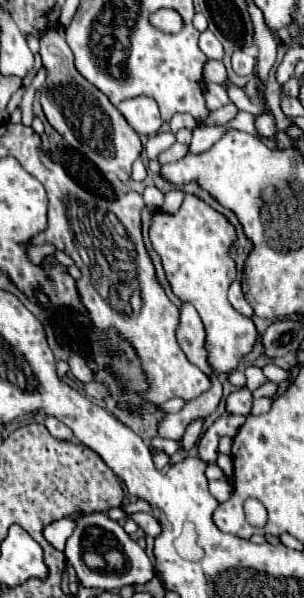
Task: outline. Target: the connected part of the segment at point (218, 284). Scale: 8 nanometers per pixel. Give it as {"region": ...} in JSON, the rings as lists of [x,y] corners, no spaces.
{"region":[[[185,197],[177,215],[155,213],[151,231],[151,243],[161,255],[163,269],[173,287],[173,293],[181,301],[189,301],[205,327],[205,343],[211,357],[221,357],[221,365],[209,365],[215,375],[235,371],[241,357],[251,353],[257,329],[255,323],[237,313],[227,301],[227,289],[235,279],[235,261],[229,255],[229,247],[235,241],[235,229],[231,223],[197,197]]]}

